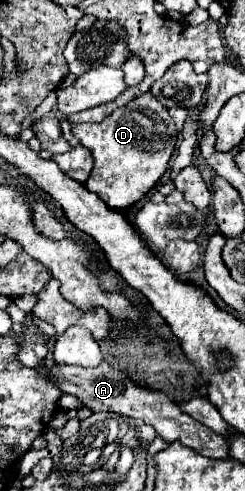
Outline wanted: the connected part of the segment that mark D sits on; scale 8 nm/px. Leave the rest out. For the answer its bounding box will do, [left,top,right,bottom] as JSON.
[71,92,177,210]

